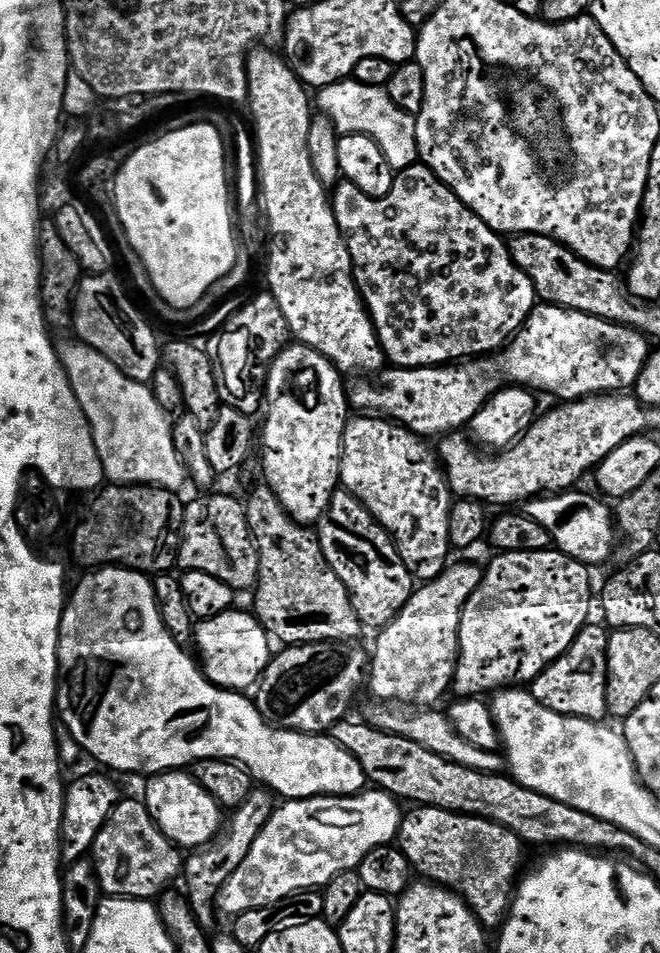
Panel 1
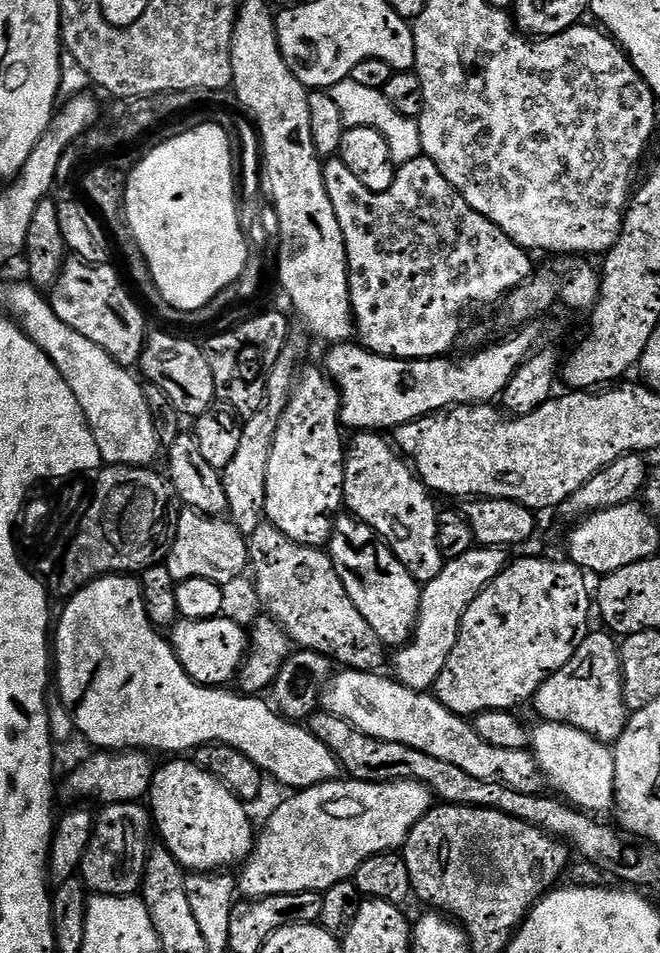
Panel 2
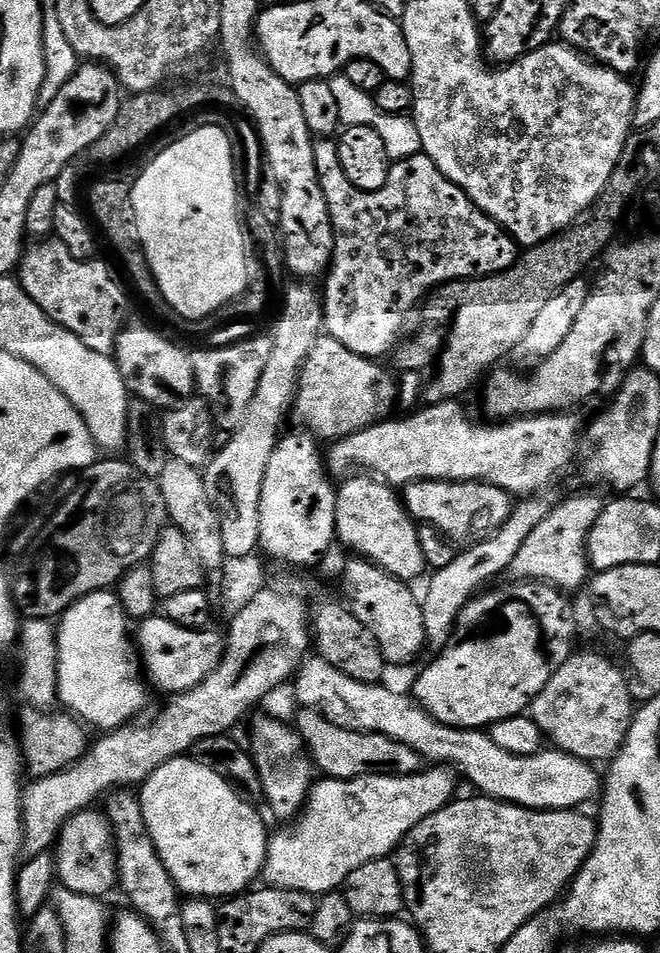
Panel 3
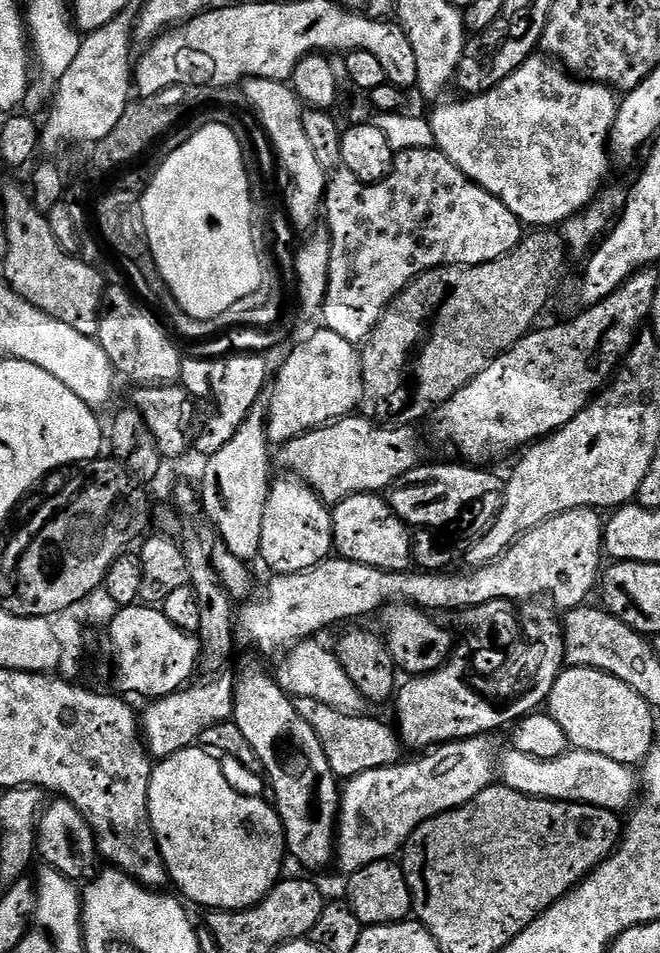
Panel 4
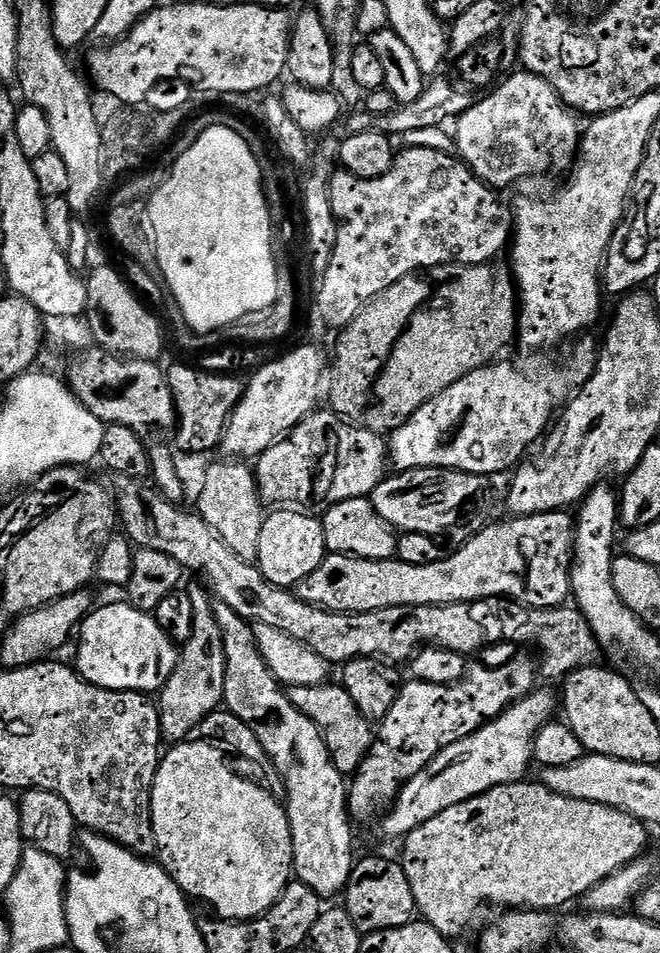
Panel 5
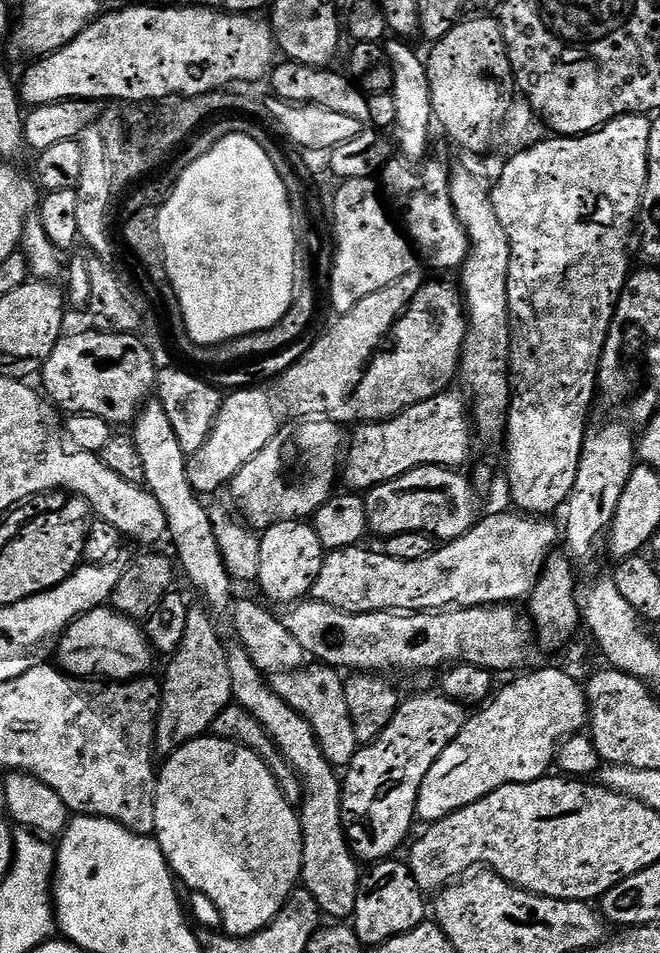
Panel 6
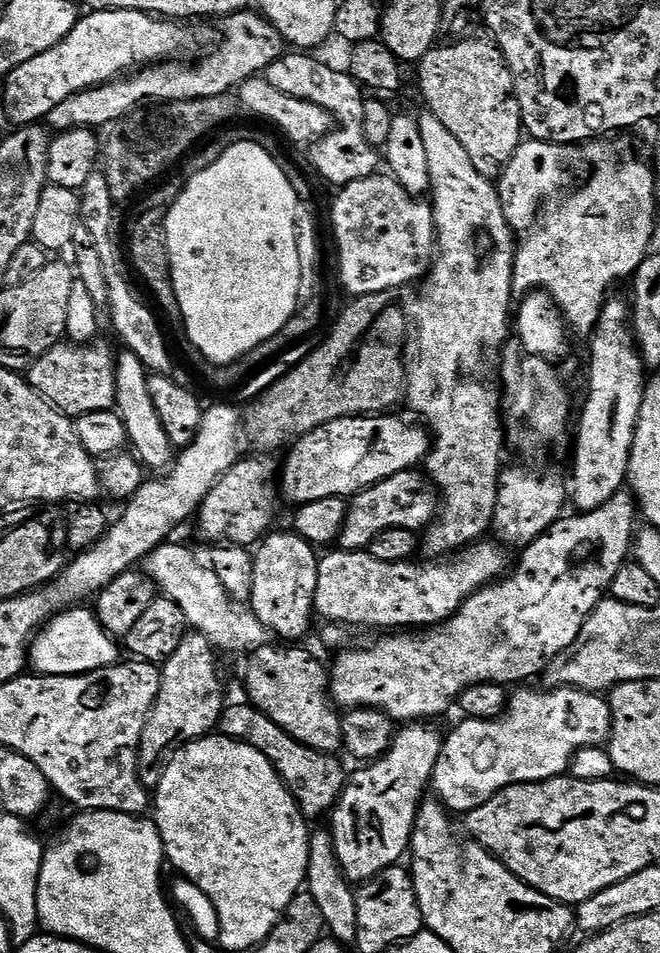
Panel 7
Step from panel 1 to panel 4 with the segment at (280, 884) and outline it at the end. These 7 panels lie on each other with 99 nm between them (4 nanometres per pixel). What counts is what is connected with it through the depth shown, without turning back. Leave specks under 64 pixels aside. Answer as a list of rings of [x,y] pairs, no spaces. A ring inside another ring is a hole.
[[[487,735],[473,736],[471,740],[454,740],[450,744],[439,745],[431,754],[421,755],[424,757],[413,764],[391,764],[388,768],[366,770],[351,777],[342,788],[336,834],[335,859],[338,864],[340,860],[344,874],[356,872],[370,862],[395,857],[395,852],[397,855],[403,849],[417,826],[433,820],[435,816],[441,816],[443,812],[460,808],[482,790],[492,787],[498,776],[498,752],[496,756],[496,748],[488,740],[491,739]]]

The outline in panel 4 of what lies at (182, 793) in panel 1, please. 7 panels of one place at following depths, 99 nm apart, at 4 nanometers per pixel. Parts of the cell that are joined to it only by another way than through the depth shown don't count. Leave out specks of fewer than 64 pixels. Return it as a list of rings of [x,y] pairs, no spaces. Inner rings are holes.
[[[199,746],[184,748],[178,754],[163,757],[153,767],[150,778],[150,822],[169,881],[173,885],[176,883],[175,891],[185,901],[193,900],[194,903],[201,904],[204,910],[252,908],[281,879],[280,867],[286,861],[284,827],[275,807],[256,796],[243,796],[228,781],[219,762],[221,763],[213,753]]]

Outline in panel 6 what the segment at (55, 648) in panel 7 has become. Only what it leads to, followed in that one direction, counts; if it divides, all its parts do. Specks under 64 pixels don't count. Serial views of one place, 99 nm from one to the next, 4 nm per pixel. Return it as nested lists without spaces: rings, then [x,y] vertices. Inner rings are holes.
[[[111,607],[95,608],[93,612],[88,612],[85,616],[79,616],[70,627],[59,637],[60,661],[59,667],[65,673],[76,678],[103,678],[108,682],[132,682],[143,672],[148,672],[152,668],[152,656],[154,649],[148,643],[147,636],[144,635],[141,625],[137,621],[129,620],[127,616],[120,615]]]

